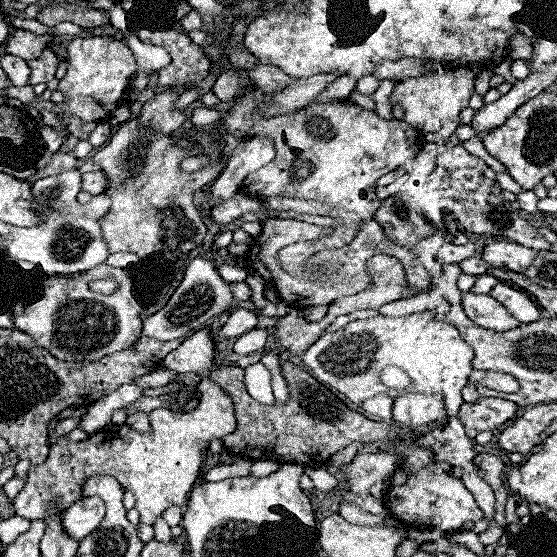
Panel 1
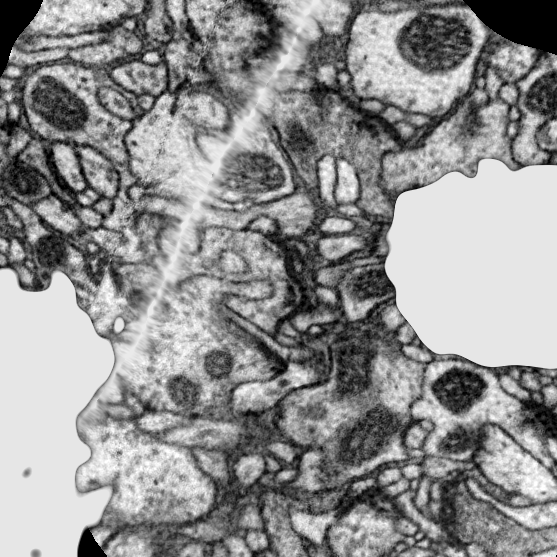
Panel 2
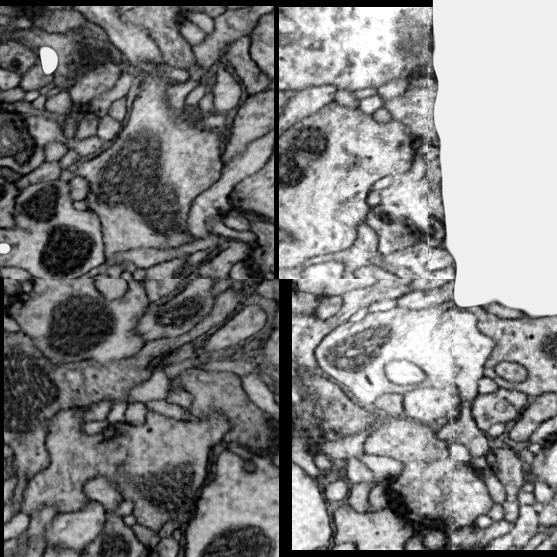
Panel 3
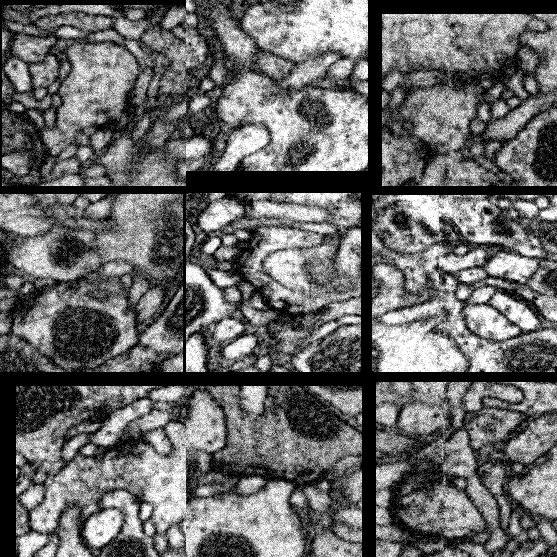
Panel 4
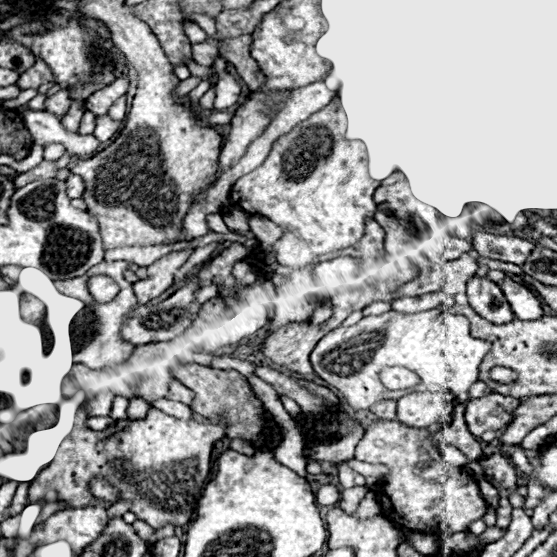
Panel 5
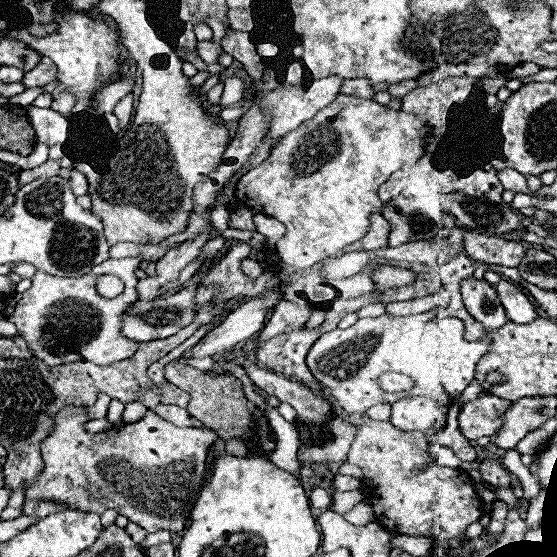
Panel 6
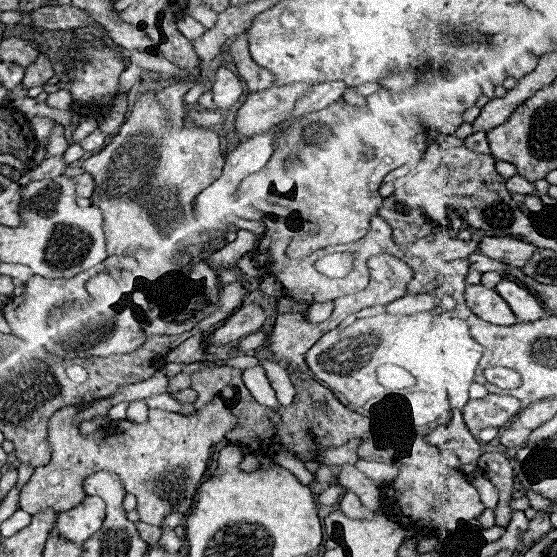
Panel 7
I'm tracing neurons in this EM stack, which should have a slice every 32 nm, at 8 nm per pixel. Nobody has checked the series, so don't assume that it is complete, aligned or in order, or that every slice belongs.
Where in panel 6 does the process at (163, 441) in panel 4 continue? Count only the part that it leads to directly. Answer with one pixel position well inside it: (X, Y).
(135, 412)

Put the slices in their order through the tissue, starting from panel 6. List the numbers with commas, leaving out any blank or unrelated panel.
6, 5, 3, 7, 2, 1, 4

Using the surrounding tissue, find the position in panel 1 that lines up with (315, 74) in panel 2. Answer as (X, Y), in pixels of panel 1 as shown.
(329, 473)

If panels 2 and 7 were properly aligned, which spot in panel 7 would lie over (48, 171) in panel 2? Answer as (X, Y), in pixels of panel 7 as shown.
(536, 287)

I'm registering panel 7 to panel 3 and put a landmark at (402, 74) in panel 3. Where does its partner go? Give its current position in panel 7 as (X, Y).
(409, 70)

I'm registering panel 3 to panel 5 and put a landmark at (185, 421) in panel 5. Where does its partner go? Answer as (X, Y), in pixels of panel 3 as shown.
(183, 424)

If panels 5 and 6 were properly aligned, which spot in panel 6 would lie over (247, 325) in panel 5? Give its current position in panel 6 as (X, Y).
(242, 330)

